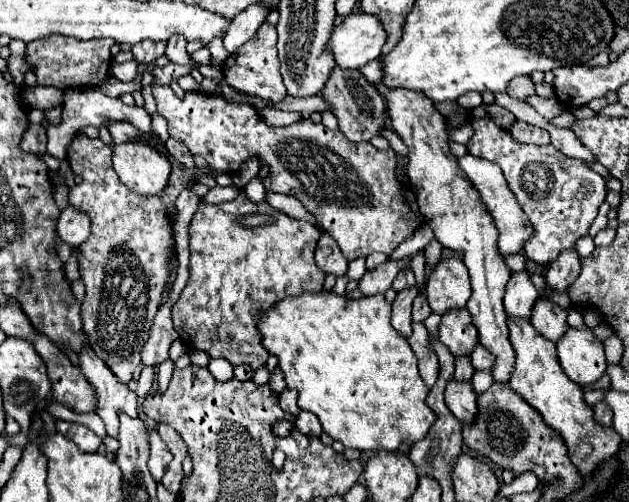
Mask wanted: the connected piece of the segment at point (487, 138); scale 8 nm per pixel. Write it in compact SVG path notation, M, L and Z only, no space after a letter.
M490 117L470 123L474 127L474 137L468 143L468 151L476 157L498 163L510 191L516 195L534 229L534 235L524 243L524 255L540 265L548 265L560 251L574 247L576 239L588 233L598 215L598 207L606 199L606 181L582 161L562 155L554 145L540 147L514 141L510 133L494 125Z

